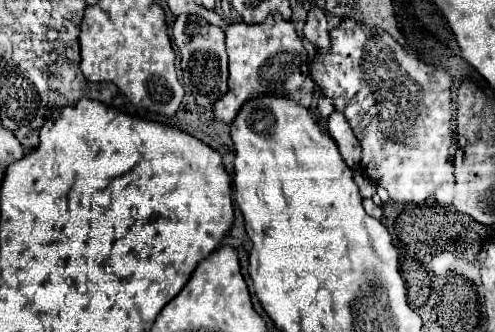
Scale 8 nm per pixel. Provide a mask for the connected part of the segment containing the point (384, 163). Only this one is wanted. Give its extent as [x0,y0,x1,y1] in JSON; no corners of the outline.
[311,18,453,204]

